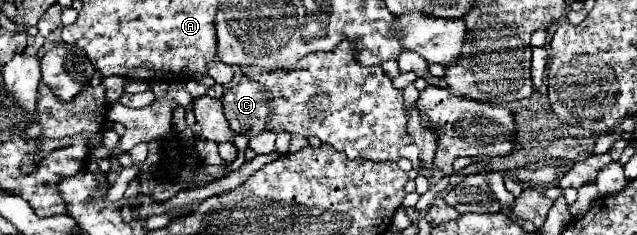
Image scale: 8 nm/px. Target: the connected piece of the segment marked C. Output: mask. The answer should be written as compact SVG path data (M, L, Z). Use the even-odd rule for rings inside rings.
M243 77L235 87L227 89L221 97L223 113L231 131L243 135L259 135L265 131L269 117L269 93L255 81Z

